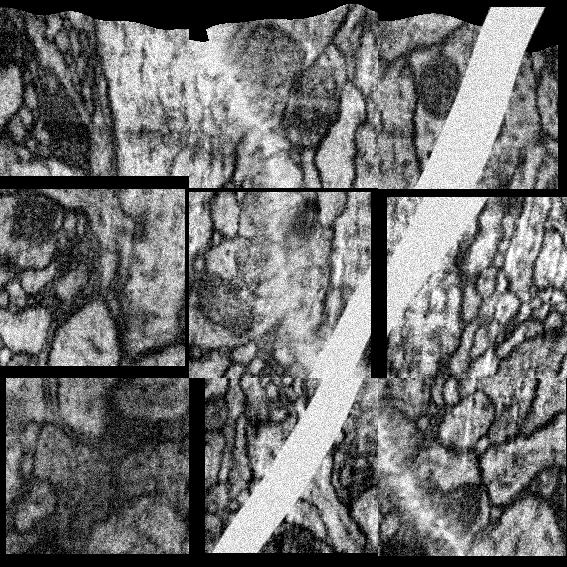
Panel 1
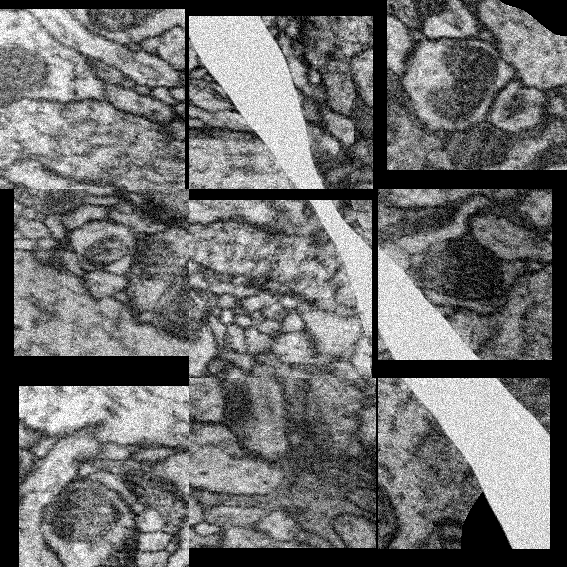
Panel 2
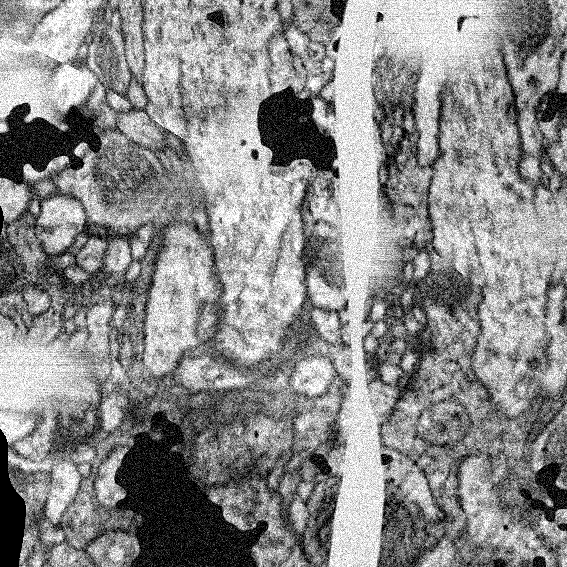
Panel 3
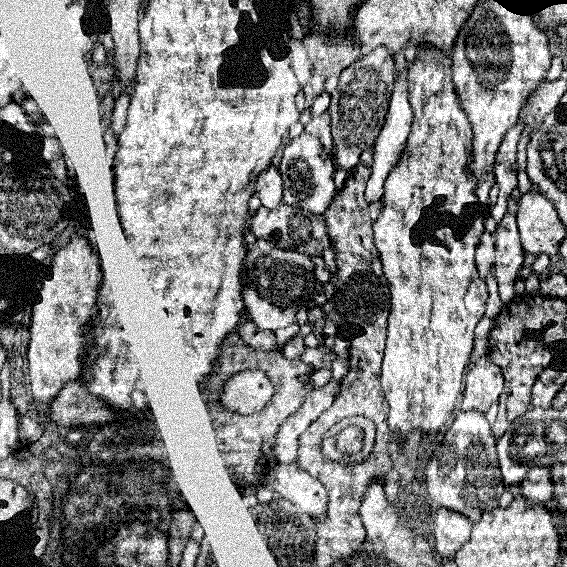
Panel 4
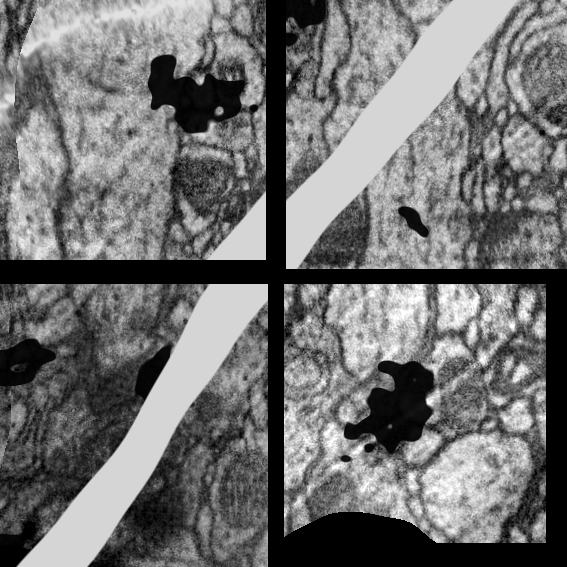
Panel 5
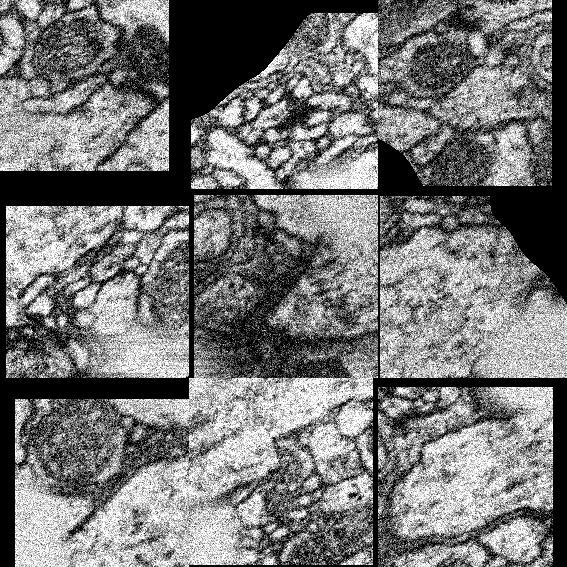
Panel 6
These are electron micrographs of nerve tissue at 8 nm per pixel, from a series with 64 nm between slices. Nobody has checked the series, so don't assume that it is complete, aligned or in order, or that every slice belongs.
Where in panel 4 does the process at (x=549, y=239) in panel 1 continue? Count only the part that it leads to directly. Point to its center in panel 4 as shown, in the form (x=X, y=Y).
(x=539, y=228)

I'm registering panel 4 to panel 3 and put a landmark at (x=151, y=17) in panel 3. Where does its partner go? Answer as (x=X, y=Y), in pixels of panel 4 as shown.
(x=151, y=51)

